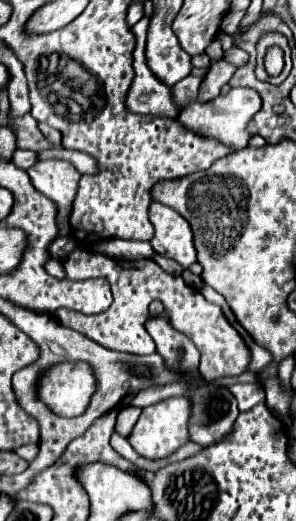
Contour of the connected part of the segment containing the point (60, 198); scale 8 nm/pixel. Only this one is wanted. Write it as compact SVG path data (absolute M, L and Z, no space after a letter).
M42 160L28 170L28 176L32 178L32 184L38 192L42 192L58 204L60 236L70 234L68 216L82 174L66 160Z

